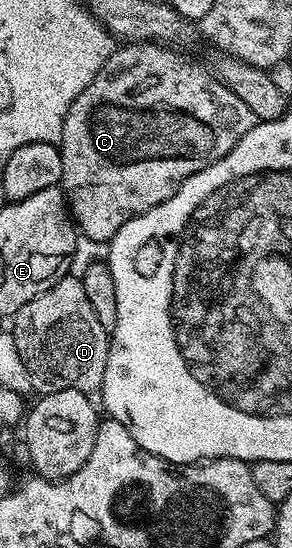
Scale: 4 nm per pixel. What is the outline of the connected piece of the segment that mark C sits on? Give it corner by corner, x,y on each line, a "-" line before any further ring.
138,42
114,49
95,80
79,92
65,117
59,143
65,200
78,231
93,242
108,243
124,222
163,204
196,170
227,156
258,123
251,108
220,78
165,46

